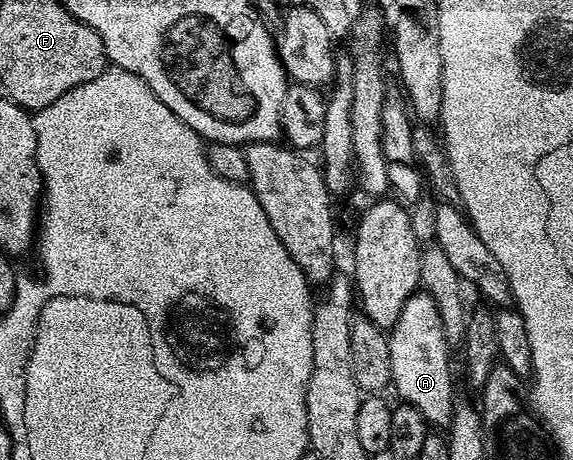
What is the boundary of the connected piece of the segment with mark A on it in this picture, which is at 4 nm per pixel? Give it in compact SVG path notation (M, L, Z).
M423 289L416 290L409 301L405 301L397 321L389 329L387 341L390 382L400 395L398 398L413 405L413 409L417 409L432 428L446 428L451 422L457 396L451 385L452 348L446 339L441 314L438 313L437 302L433 297Z

